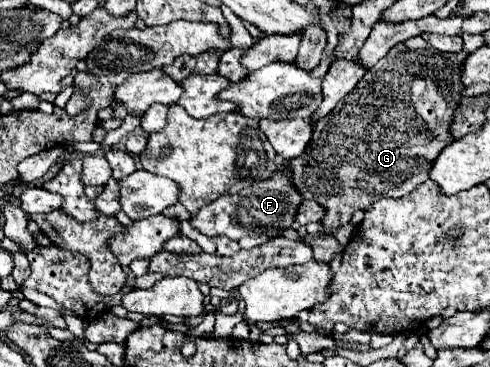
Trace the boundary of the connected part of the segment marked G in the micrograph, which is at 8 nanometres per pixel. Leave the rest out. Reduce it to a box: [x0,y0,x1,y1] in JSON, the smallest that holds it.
[287,37,469,263]

